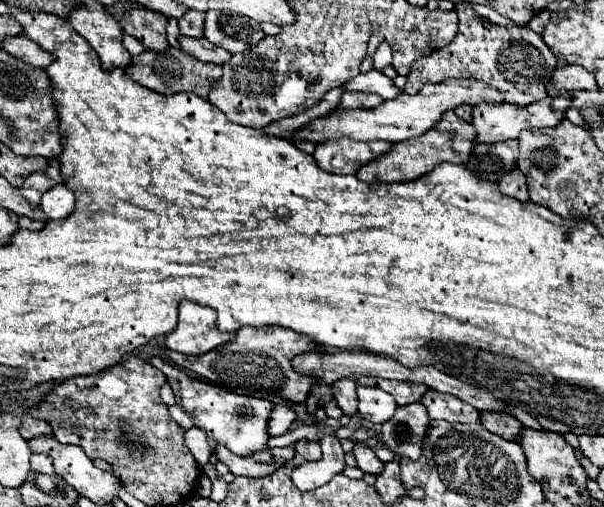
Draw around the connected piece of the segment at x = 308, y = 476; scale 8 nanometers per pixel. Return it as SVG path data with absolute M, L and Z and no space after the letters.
M322 436L322 458L310 464L302 464L292 472L292 482L300 490L314 490L332 480L338 472L344 470L344 450L338 436Z

